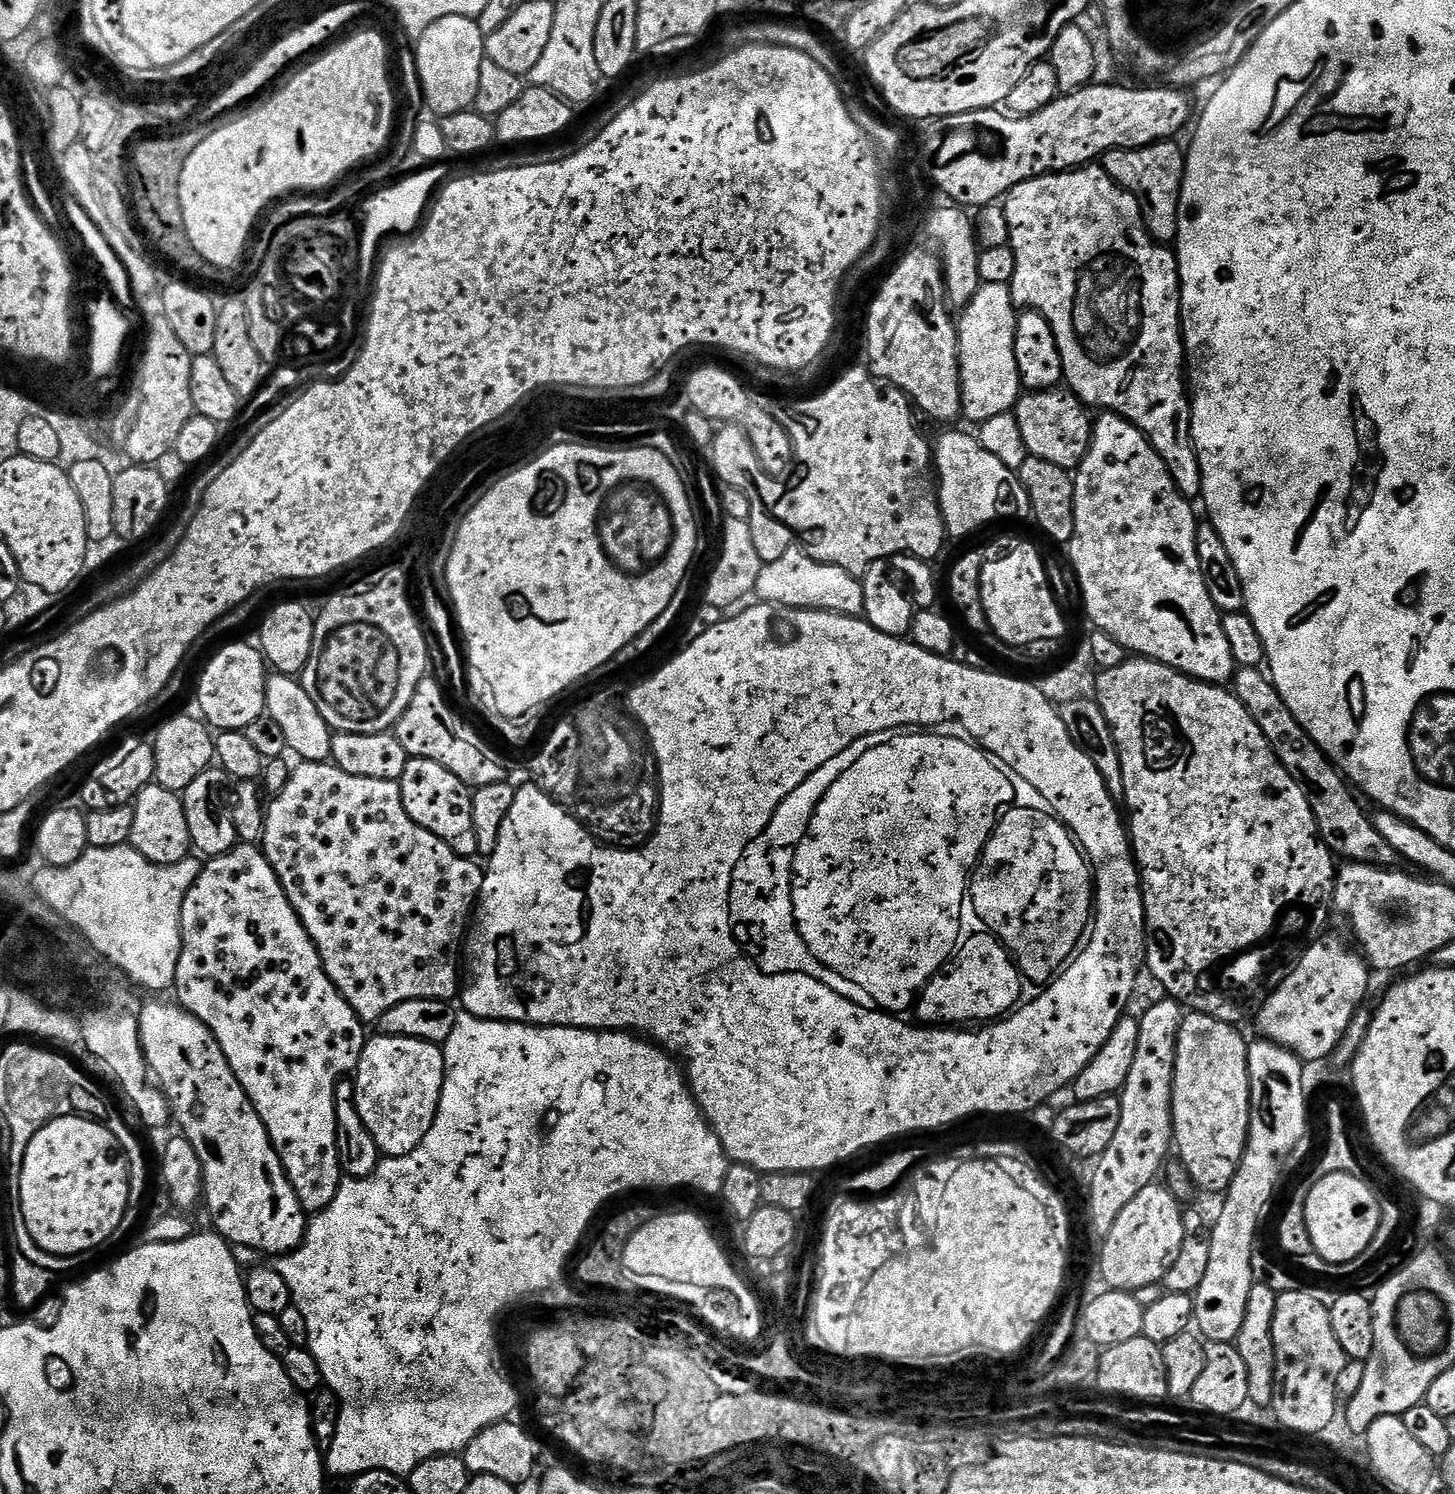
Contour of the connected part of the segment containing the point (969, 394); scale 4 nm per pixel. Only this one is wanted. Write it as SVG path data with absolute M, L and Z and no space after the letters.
M985 284L976 291L976 296L966 305L966 310L958 316L958 335L960 338L960 389L964 399L962 409L965 417L969 416L976 426L985 424L988 419L998 414L1006 414L1015 409L1018 393L1022 385L1016 374L1014 358L1014 334L1018 309L1010 302L1007 287L999 284Z

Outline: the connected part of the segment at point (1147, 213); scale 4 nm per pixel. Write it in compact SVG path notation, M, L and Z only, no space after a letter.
M1176 142L1147 144L1144 148L1113 148L1102 157L1102 167L1111 180L1136 196L1140 213L1152 239L1168 246L1178 234L1180 191L1184 185L1185 153Z

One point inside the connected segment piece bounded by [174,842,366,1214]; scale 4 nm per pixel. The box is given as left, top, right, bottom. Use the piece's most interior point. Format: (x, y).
(248, 969)

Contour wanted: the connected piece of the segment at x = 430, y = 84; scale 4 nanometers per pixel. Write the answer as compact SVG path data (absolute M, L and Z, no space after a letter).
M447 16L438 18L418 37L414 44L416 57L416 75L420 78L420 91L423 103L432 112L437 112L437 117L443 118L455 112L469 111L476 103L478 92L478 70L482 70L485 60L484 35L471 16Z

